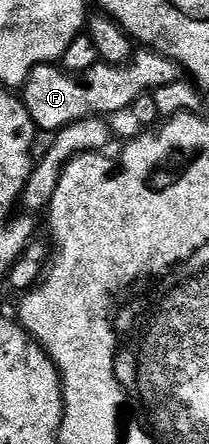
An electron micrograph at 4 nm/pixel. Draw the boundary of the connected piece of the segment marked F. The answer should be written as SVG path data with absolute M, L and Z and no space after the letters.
M143 48L132 53L131 61L122 66L110 66L100 60L93 68L80 74L70 74L59 64L39 66L21 87L21 97L40 131L58 132L86 118L110 116L109 114L119 114L122 110L123 113L130 111L142 93L173 85L184 74L183 67L178 66L173 59L166 58L153 49Z

